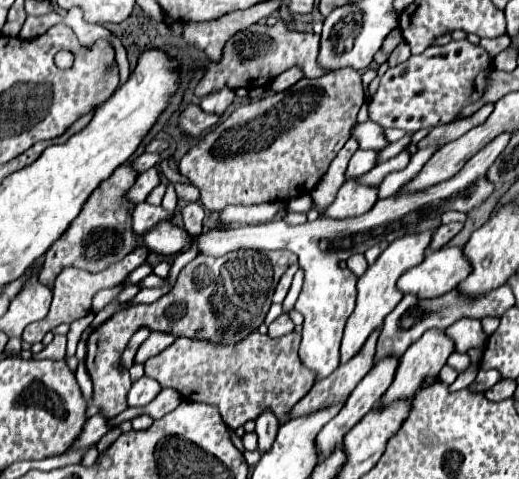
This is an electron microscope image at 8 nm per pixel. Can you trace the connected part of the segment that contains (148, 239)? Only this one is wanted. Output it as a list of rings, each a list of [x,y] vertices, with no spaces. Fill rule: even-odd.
[[[161,222],[155,230],[151,230],[147,236],[141,238],[141,242],[159,254],[177,254],[195,240],[181,228],[173,226],[171,222]]]

